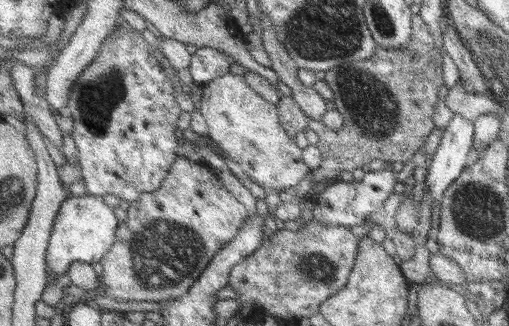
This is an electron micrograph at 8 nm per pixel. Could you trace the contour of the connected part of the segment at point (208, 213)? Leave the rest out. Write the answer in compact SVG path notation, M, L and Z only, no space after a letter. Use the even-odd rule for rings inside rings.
M184 156L172 166L162 188L143 193L128 211L128 221L120 225L116 243L101 261L106 295L119 302L164 303L184 296L250 219L246 205L226 188L216 170Z

